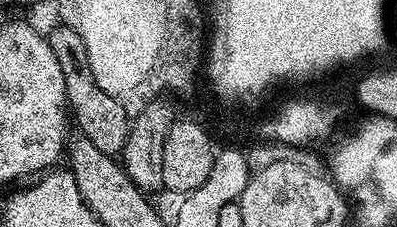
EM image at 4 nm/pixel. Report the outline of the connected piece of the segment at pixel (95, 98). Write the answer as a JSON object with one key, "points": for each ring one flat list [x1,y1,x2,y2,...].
{"points":[[56,24,51,34,46,35,49,48,53,48,53,56,57,56,57,64,61,64,61,76,65,76,65,92,67,93,67,105,70,117,79,125,78,133,88,138,92,145,101,152,115,156,122,151,127,139,129,125,129,111,123,107,118,98,109,96,93,80,93,72,89,68,89,60,85,52,85,44,81,36,71,26]]}

